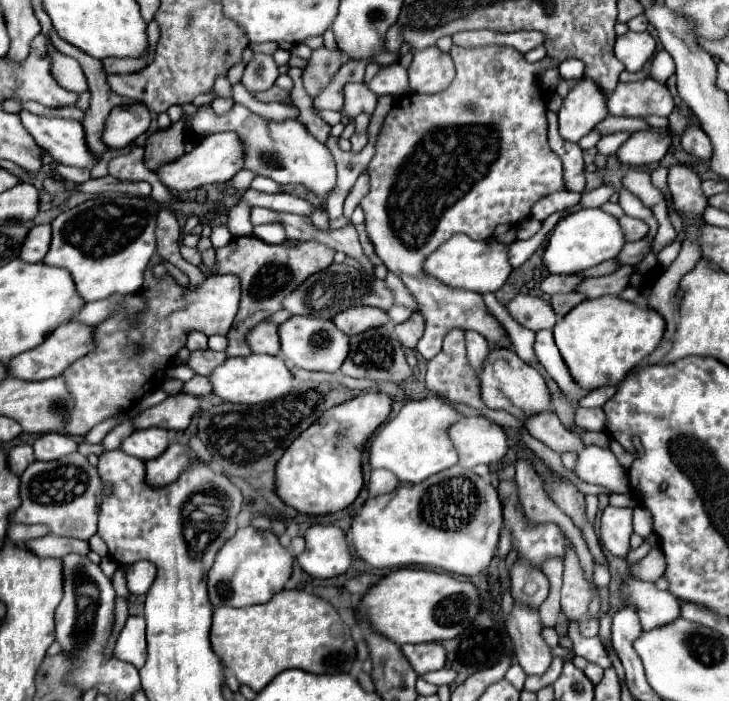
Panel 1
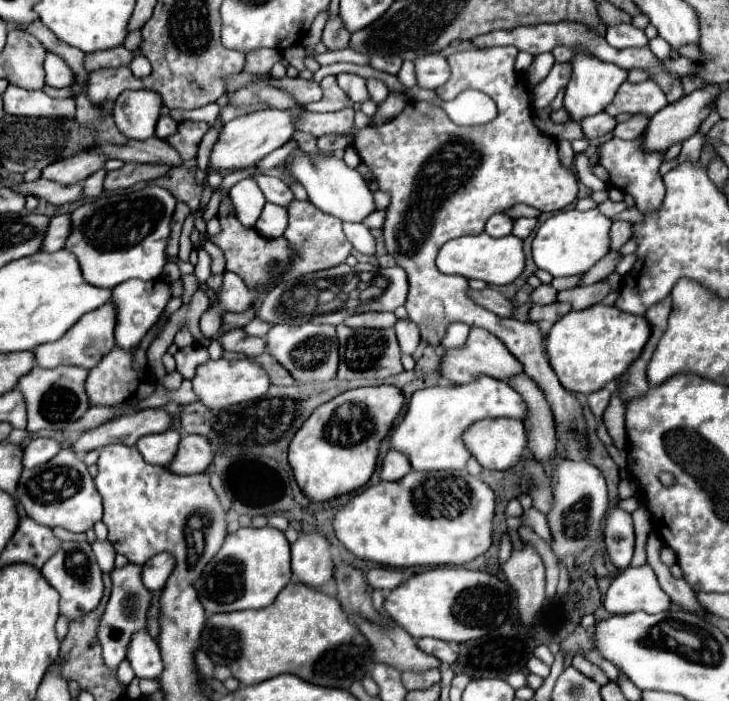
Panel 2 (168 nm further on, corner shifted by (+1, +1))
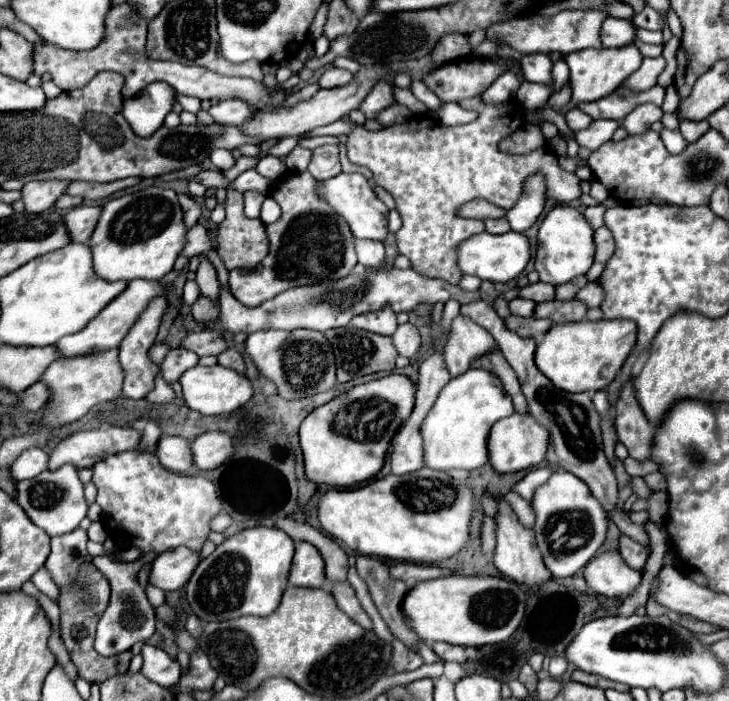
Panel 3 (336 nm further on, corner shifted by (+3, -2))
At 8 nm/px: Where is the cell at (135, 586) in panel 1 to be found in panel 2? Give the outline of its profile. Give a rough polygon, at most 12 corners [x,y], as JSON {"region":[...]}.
{"region":[[169,553],[151,557],[141,571],[145,589],[157,593],[175,567]]}

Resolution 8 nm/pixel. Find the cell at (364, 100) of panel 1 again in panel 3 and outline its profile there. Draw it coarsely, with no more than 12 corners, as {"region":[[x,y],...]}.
{"region":[[327,68],[319,78],[321,88],[349,84],[353,74],[343,68]]}

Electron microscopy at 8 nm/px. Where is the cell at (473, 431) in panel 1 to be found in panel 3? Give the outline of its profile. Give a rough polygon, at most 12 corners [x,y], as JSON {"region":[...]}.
{"region":[[531,414],[499,420],[489,462],[499,474],[545,460],[549,432]]}

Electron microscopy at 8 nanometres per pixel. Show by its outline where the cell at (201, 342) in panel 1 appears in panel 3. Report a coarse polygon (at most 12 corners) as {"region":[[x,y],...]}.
{"region":[[179,194],[179,204],[185,212],[189,228],[199,222],[203,214],[201,200]]}

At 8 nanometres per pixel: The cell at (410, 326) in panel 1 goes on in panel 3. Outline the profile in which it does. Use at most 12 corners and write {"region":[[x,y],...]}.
{"region":[[401,324],[391,336],[397,352],[413,358],[421,346],[419,330]]}

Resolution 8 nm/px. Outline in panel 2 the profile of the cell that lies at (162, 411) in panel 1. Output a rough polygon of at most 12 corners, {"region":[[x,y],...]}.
{"region":[[141,409],[85,431],[71,449],[87,453],[111,443],[135,445],[163,433],[171,411]]}

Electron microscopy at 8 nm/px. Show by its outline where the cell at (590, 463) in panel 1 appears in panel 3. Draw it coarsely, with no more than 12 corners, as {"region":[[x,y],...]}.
{"region":[[555,472],[531,498],[555,578],[601,548],[607,514],[587,484]]}

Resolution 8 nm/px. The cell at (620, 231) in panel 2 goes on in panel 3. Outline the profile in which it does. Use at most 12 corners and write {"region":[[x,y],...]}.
{"region":[[607,228],[593,232],[595,262],[607,262],[615,250]]}

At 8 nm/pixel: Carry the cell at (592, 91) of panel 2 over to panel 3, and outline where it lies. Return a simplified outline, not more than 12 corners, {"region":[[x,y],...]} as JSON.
{"region":[[635,44],[567,54],[569,106],[611,94],[639,68]]}

